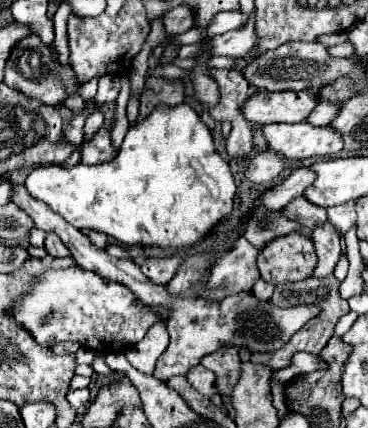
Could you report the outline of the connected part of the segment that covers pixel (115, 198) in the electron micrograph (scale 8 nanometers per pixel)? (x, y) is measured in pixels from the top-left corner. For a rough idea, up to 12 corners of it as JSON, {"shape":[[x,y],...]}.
{"shape":[[159,104],[111,162],[25,186],[79,230],[191,248],[233,212],[191,106]]}

